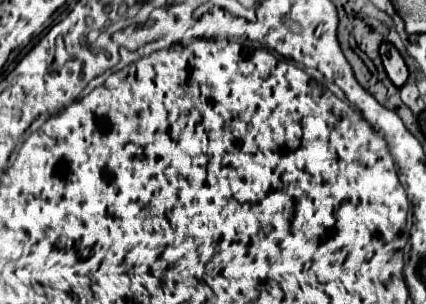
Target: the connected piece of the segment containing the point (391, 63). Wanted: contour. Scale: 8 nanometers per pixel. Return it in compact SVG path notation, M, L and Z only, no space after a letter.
M381 43L379 53L381 53L383 67L385 67L389 79L393 81L393 85L401 87L407 81L407 77L409 77L409 69L407 69L401 53L395 49L393 43Z

